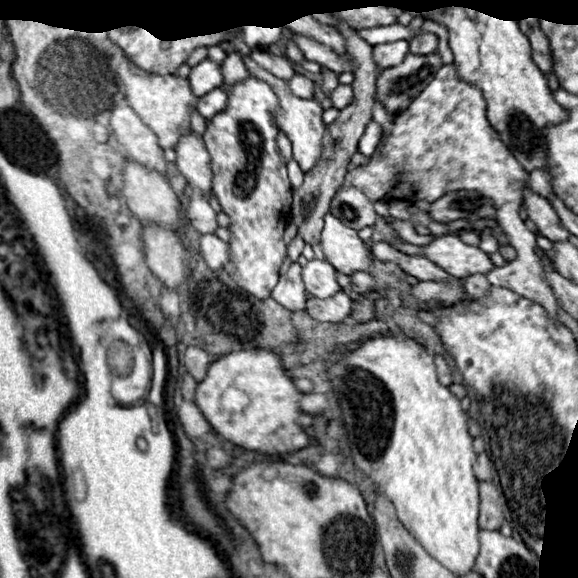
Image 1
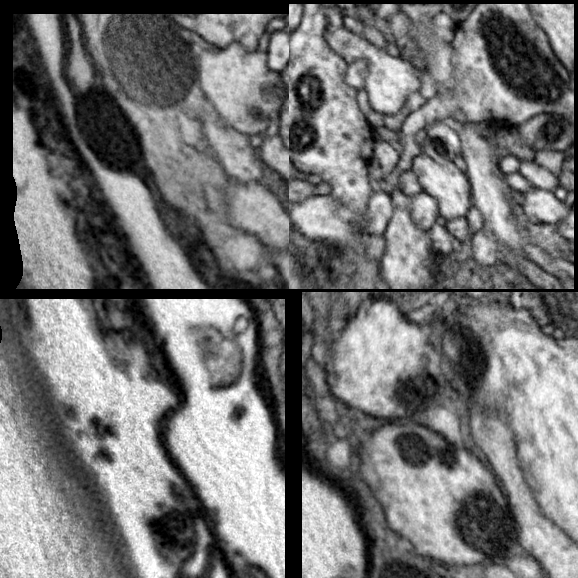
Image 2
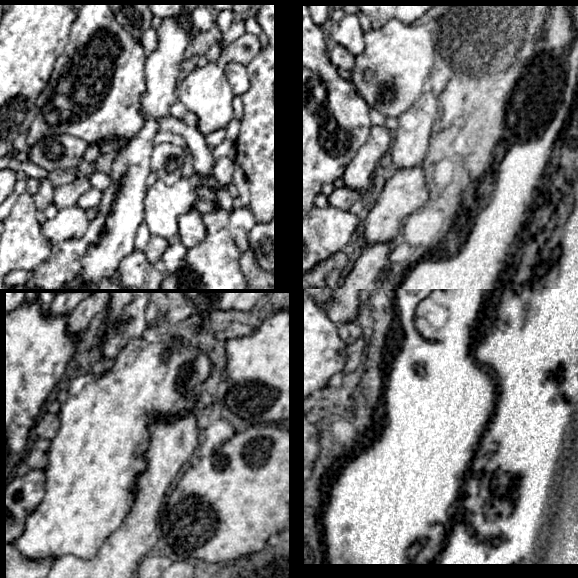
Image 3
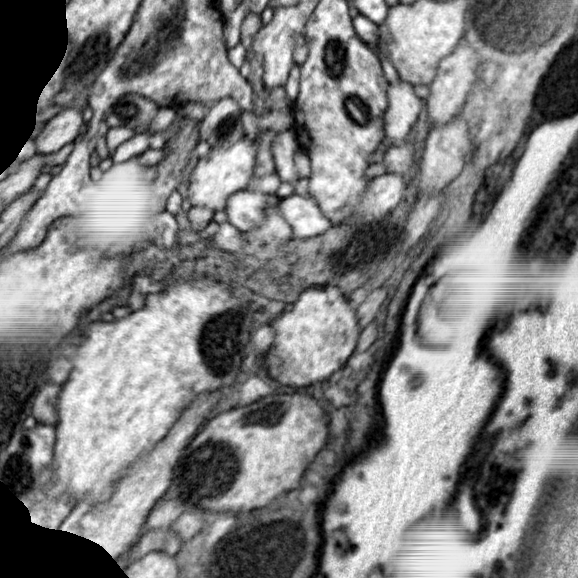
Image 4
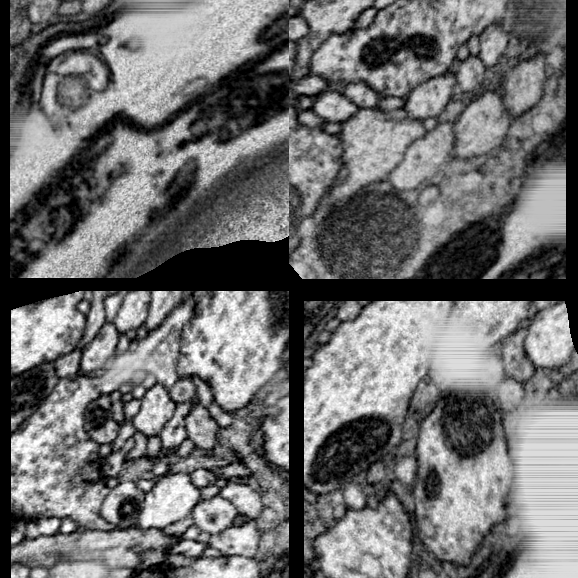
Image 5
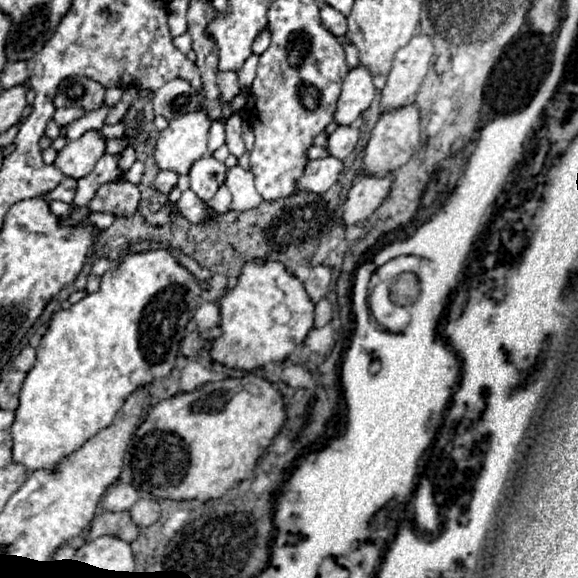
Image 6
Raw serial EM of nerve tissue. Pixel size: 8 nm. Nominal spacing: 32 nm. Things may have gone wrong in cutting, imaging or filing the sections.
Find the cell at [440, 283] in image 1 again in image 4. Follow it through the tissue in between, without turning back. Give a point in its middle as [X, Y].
[159, 229]

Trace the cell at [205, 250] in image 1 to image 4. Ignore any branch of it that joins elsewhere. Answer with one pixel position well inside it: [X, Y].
[385, 193]

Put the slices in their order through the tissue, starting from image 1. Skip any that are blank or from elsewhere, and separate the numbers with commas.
1, 5, 6, 4, 2, 3

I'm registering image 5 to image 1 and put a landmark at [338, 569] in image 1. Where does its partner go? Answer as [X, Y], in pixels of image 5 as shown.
[490, 430]

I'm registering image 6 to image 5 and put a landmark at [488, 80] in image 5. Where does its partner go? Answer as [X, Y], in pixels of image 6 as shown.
[359, 156]

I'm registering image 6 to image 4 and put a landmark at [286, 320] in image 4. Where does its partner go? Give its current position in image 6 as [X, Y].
[229, 296]

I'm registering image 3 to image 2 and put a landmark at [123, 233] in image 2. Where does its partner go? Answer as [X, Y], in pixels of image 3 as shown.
[531, 205]

